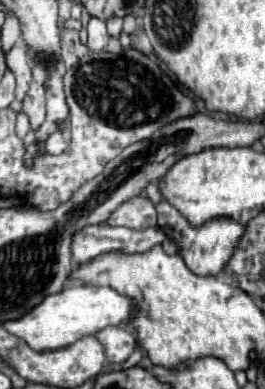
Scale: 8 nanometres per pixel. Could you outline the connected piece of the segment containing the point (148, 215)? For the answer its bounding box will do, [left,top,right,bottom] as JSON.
[107,196,157,230]

